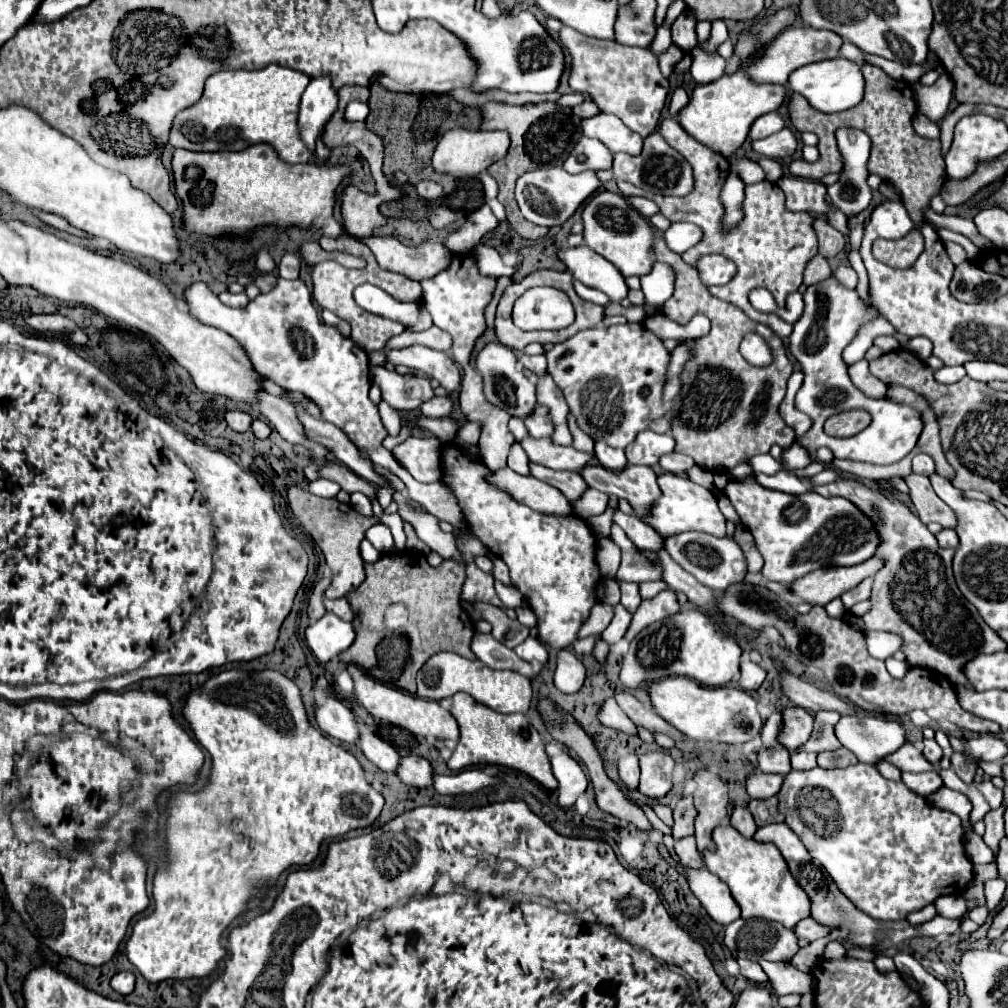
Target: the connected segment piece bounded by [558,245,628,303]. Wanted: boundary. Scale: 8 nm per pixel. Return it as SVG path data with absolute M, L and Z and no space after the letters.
M586 245L560 249L558 259L574 275L574 279L584 283L586 287L600 289L612 301L618 303L628 295L628 287L624 283L622 273L616 271L610 261L606 261L602 255L594 253Z

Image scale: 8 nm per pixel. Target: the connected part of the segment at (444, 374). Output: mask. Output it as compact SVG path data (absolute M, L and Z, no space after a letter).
M412 345L404 349L386 349L386 363L388 365L406 365L410 369L422 371L426 377L436 379L448 395L460 395L460 377L458 367L448 357L448 353L434 351L422 345Z

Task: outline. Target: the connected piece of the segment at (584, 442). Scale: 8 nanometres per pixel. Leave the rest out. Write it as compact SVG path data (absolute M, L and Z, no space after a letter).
M568 413L566 421L568 421L568 429L570 429L570 433L572 433L572 439L574 439L572 445L574 445L578 451L588 451L588 453L592 453L592 451L594 451L594 443L592 443L592 439L576 425L576 419L572 417L572 413Z

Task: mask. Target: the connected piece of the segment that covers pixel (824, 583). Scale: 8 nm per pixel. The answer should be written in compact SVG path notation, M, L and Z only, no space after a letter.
M872 557L872 559L868 559L868 561L860 563L860 565L854 565L854 567L826 567L826 569L816 569L816 571L808 573L806 577L800 577L796 583L790 583L788 589L796 597L800 597L804 603L810 603L810 605L826 605L828 601L840 597L840 593L856 587L862 579L872 577L880 567L882 567L882 561L876 559L876 557Z

